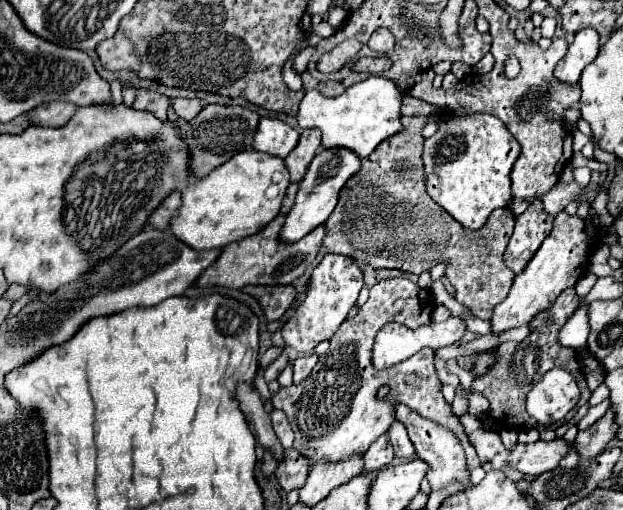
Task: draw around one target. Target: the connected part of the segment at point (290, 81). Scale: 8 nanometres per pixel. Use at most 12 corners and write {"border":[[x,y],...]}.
{"border":[[296,49],[283,68],[283,79],[291,91],[303,90],[301,75],[292,67]]}

